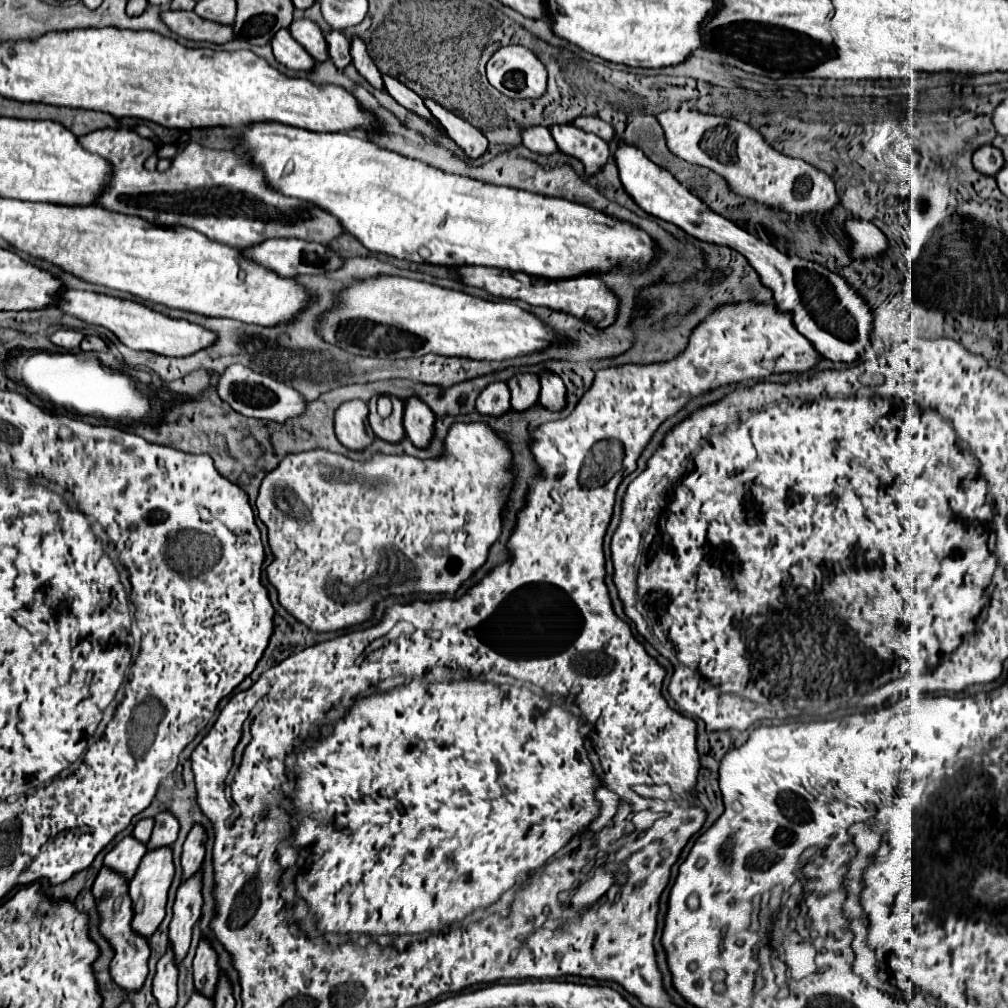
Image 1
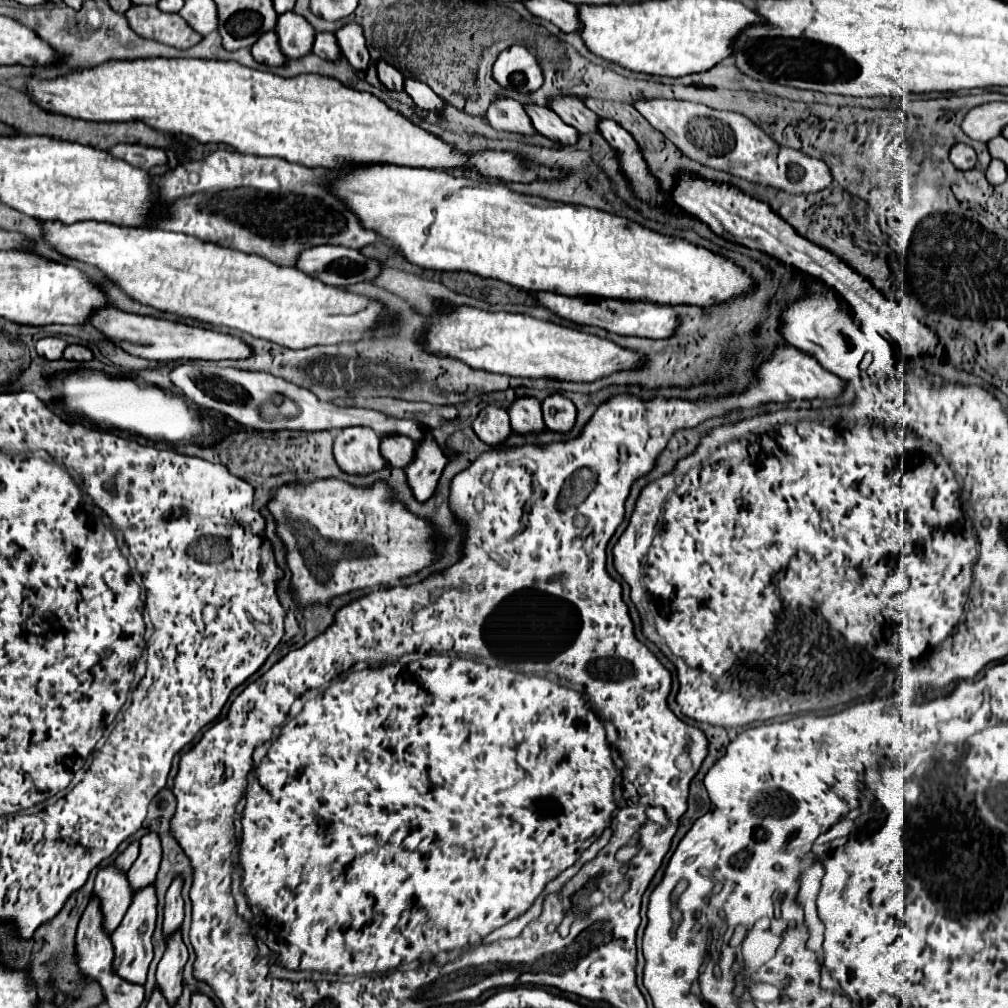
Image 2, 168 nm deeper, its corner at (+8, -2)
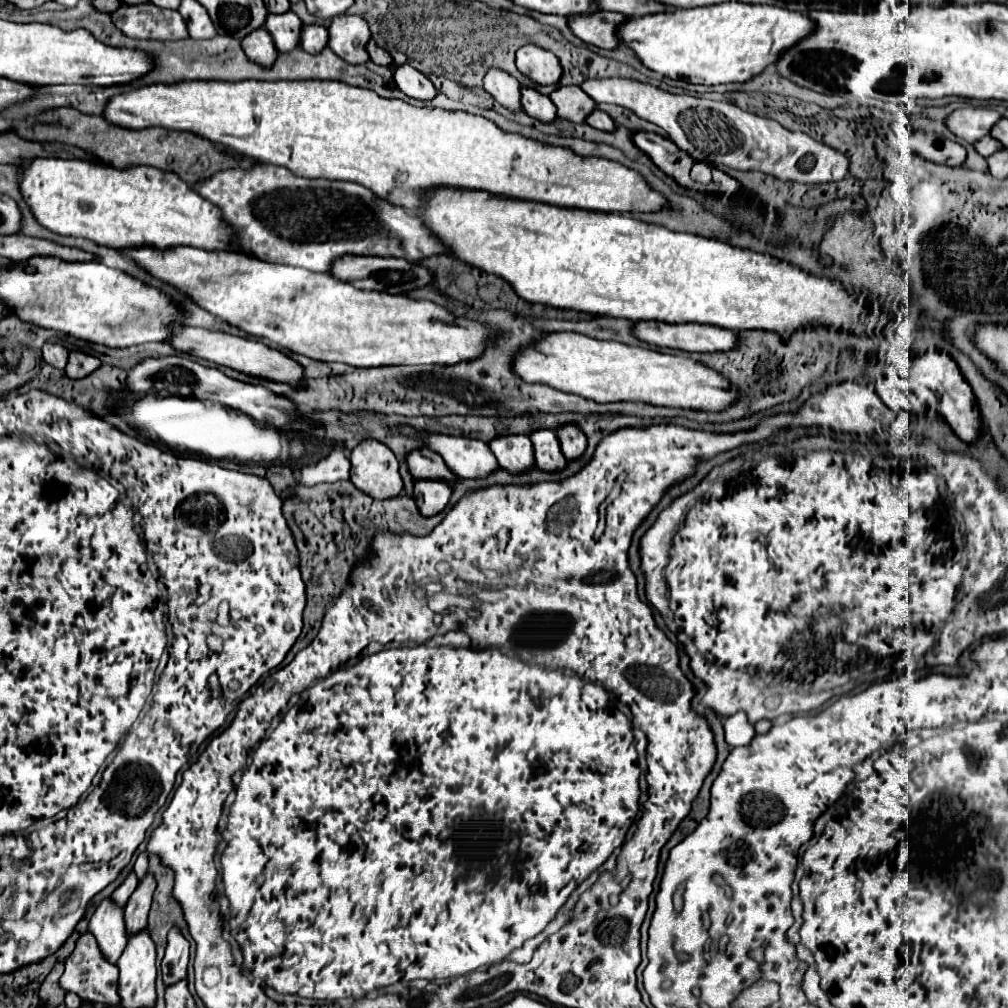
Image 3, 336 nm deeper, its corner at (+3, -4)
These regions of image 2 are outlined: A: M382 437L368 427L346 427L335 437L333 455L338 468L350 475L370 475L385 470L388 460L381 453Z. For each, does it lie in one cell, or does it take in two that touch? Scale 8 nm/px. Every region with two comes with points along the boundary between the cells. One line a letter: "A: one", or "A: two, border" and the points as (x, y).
A: one

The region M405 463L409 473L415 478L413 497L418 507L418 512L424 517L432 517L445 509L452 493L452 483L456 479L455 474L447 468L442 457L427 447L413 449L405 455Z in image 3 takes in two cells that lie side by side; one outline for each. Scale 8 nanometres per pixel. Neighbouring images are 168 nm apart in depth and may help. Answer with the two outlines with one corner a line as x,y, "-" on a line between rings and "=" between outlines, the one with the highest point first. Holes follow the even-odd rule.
427,447
413,449
405,455
405,463
409,473
417,479
443,479
453,483
456,479
455,474
447,468
447,464
442,457
431,451
=
417,479
413,497
418,512
424,517
432,517
445,509
452,493
452,483
443,479

